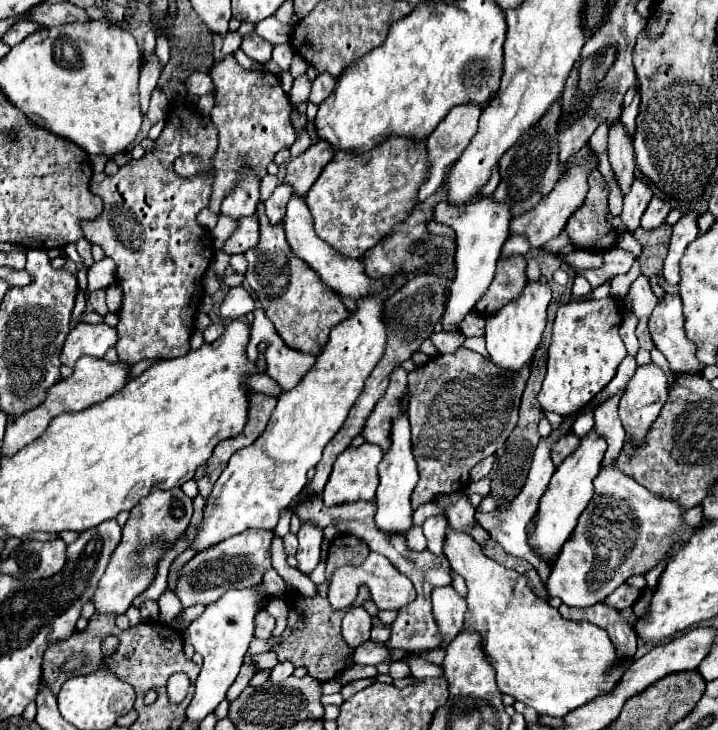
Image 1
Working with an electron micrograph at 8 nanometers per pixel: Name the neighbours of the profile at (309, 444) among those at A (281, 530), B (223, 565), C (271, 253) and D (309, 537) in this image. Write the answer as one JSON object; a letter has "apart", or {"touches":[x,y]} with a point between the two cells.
{"A":{"touches":[279,518]},"B":{"touches":[233,535]},"C":{"touches":[329,334]},"D":"apart"}

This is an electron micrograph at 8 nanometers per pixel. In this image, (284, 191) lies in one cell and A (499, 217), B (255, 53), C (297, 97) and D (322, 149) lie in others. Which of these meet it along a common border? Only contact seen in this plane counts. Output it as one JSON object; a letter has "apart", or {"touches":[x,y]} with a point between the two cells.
{"A":"apart","B":"apart","C":"apart","D":{"touches":[290,186]}}

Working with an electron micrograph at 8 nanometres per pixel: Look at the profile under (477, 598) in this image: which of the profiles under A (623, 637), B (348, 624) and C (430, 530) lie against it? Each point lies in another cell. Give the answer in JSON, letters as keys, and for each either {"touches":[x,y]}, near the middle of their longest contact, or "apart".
{"A":{"touches":[599,627]},"B":"apart","C":{"touches":[444,537]}}

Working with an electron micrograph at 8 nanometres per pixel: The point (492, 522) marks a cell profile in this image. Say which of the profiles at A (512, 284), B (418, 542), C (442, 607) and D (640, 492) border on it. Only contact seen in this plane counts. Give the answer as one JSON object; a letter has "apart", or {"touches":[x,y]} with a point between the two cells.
{"A":"apart","B":"apart","C":"apart","D":{"touches":[549,574]}}

